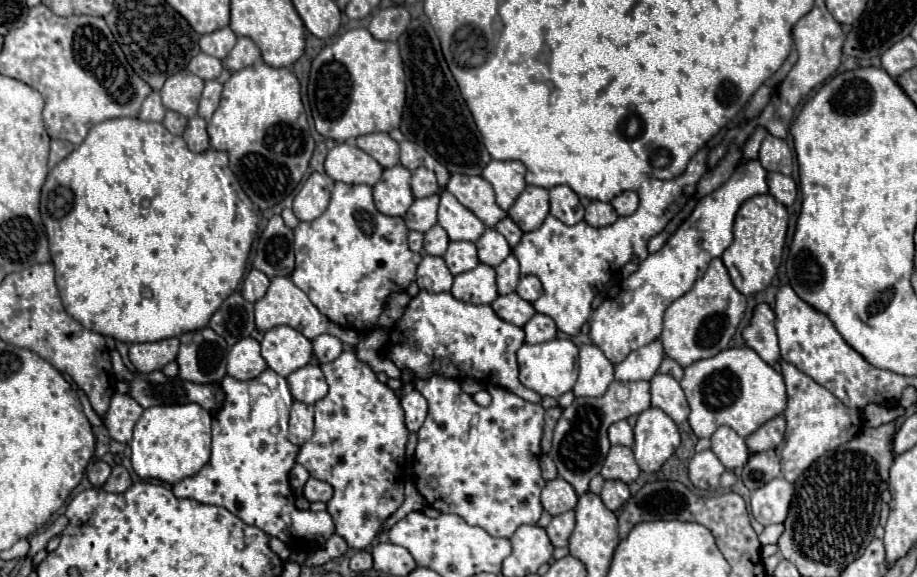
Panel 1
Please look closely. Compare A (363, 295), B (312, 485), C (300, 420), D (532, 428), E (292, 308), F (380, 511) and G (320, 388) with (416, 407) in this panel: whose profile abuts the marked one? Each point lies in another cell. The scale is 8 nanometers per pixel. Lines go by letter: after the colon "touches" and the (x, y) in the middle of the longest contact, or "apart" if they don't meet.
A: apart
B: apart
C: apart
D: touches (427, 407)
E: apart
F: touches (403, 416)
G: apart

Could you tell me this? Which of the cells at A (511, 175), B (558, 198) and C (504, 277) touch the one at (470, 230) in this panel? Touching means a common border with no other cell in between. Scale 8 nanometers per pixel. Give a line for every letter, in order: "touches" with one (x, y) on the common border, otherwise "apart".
A: apart
B: apart
C: apart

